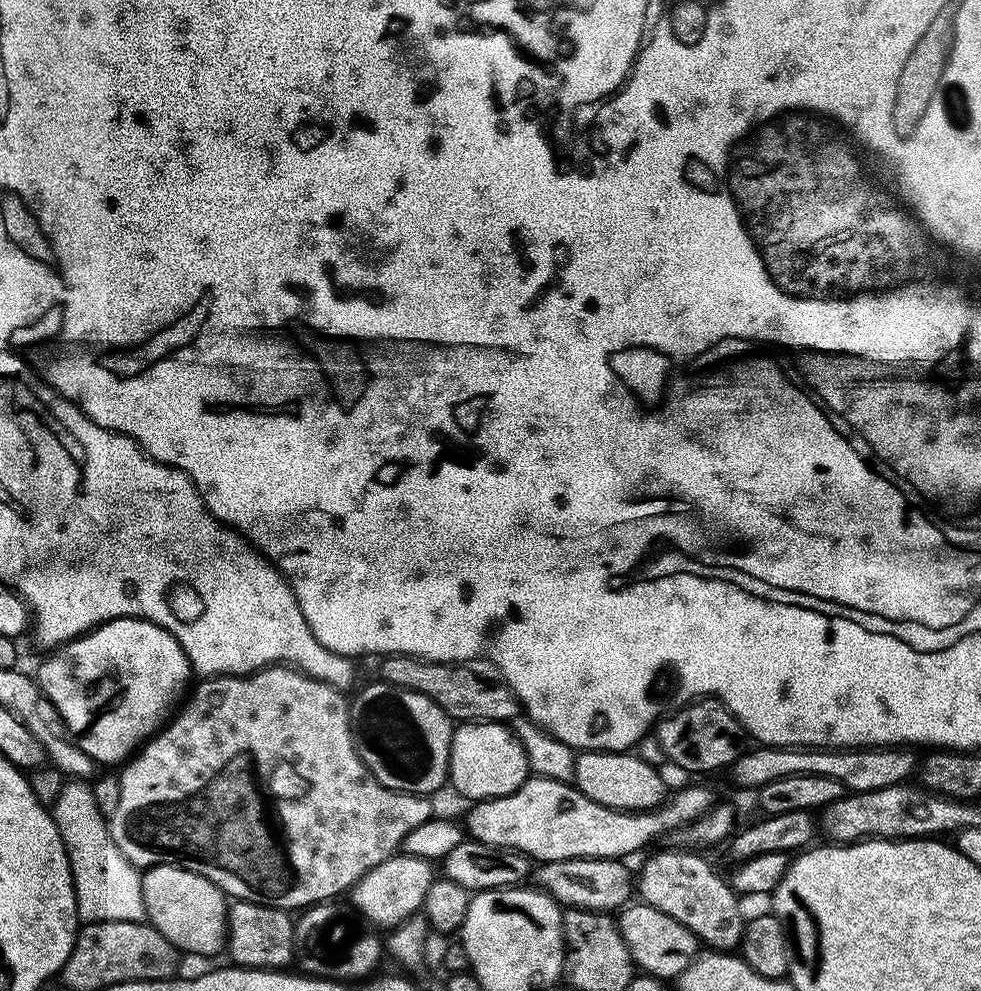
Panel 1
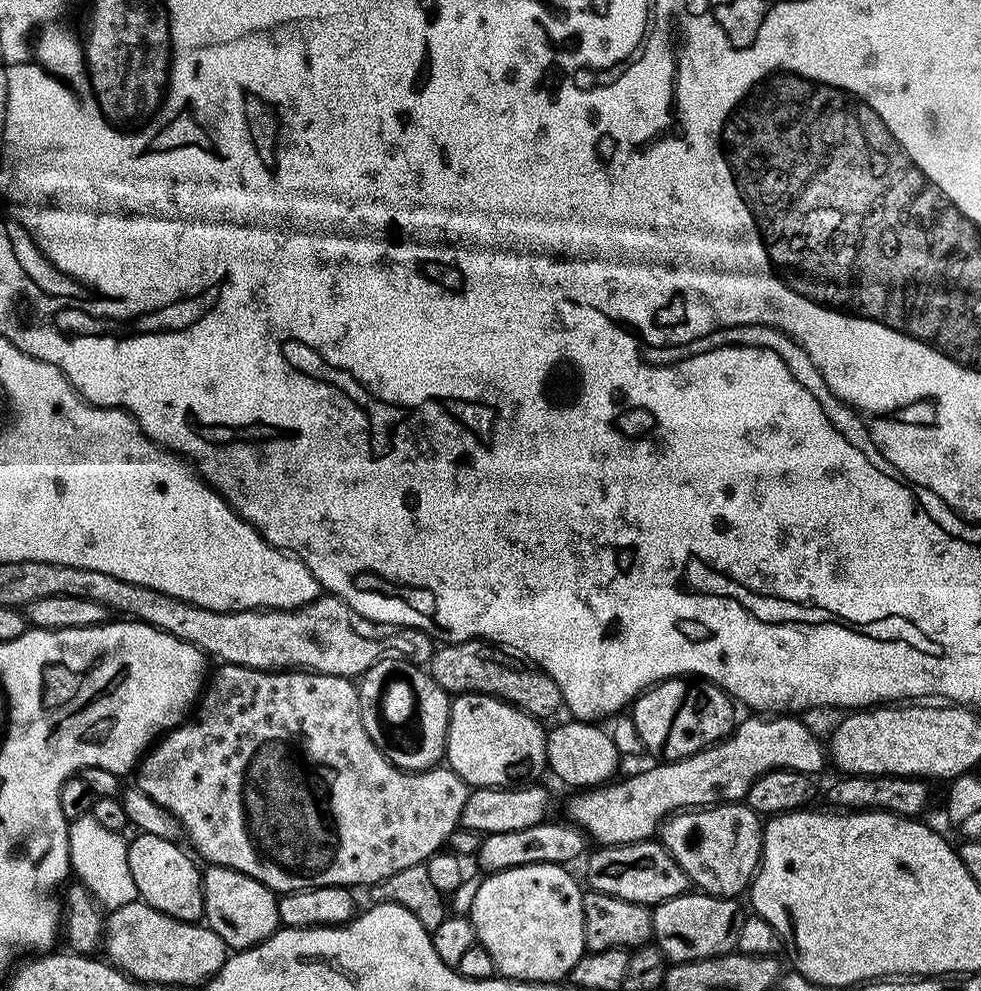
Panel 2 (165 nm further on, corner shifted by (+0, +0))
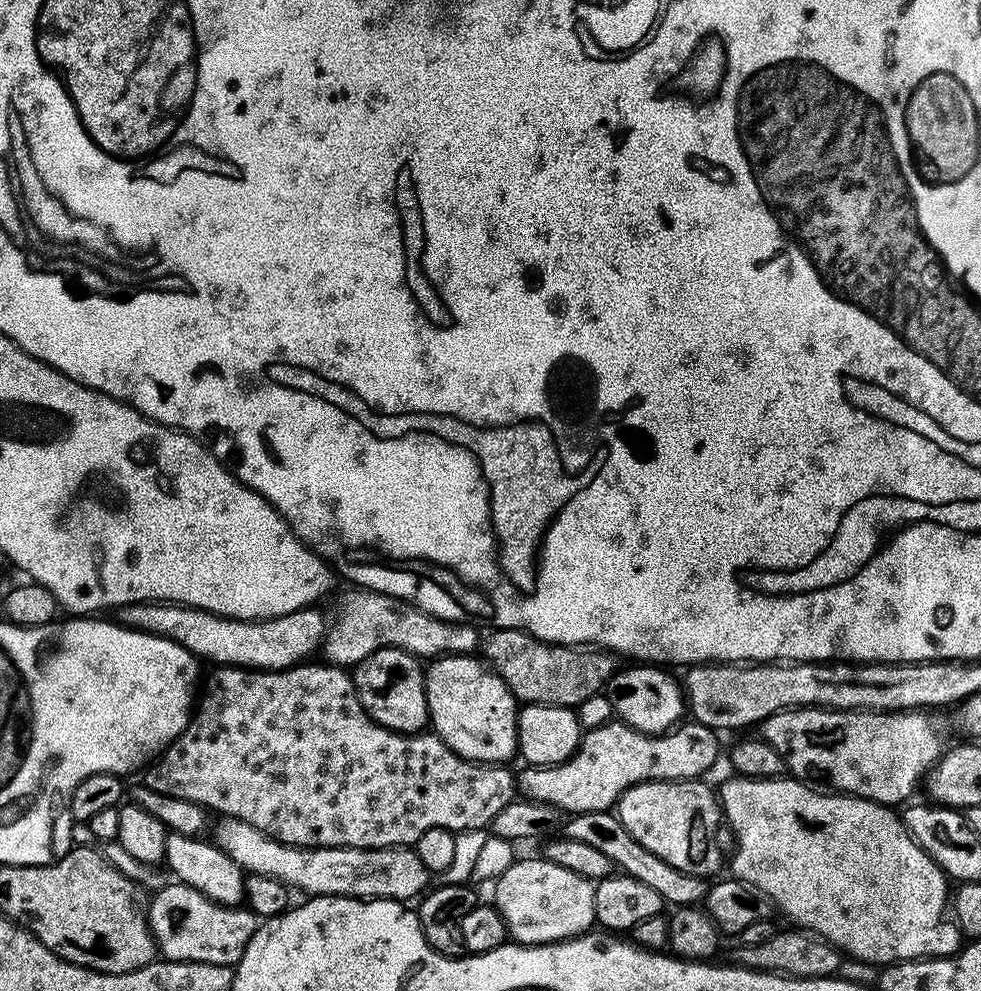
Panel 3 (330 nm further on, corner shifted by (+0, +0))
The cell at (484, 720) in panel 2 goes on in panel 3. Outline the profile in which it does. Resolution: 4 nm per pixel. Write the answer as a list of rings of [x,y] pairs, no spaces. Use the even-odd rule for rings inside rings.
[[[441,656],[439,660],[431,661],[427,665],[424,678],[424,689],[428,698],[428,719],[430,728],[440,741],[450,746],[452,752],[457,752],[462,758],[472,760],[476,764],[509,763],[508,759],[517,755],[520,743],[518,742],[518,718],[520,708],[515,696],[509,690],[508,684],[493,672],[483,659],[471,656]]]

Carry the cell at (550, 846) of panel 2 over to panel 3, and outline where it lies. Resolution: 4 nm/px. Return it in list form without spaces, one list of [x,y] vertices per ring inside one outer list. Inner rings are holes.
[[[615,811],[577,812],[563,821],[563,828],[563,835],[567,839],[586,842],[586,846],[594,846],[594,850],[598,850],[598,854],[606,854],[606,858],[610,858],[621,873],[638,878],[638,882],[658,890],[665,905],[696,906],[707,897],[710,884],[705,877],[678,870],[670,866],[670,862],[662,862],[658,854],[650,854],[650,850],[646,850],[646,846],[642,846],[642,842],[638,842],[638,838],[634,838],[630,830],[626,830],[626,826],[622,826],[620,817]]]

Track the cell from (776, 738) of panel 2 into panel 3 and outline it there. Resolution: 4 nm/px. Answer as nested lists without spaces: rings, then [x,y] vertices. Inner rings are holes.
[[[789,708],[764,720],[762,739],[778,750],[785,769],[793,777],[808,778],[804,776],[820,776],[825,772],[836,787],[833,789],[841,793],[861,796],[875,804],[897,806],[913,799],[912,791],[921,787],[924,777],[945,751],[946,744],[940,741],[940,720],[936,716],[939,715],[928,710],[839,712],[833,708]]]

